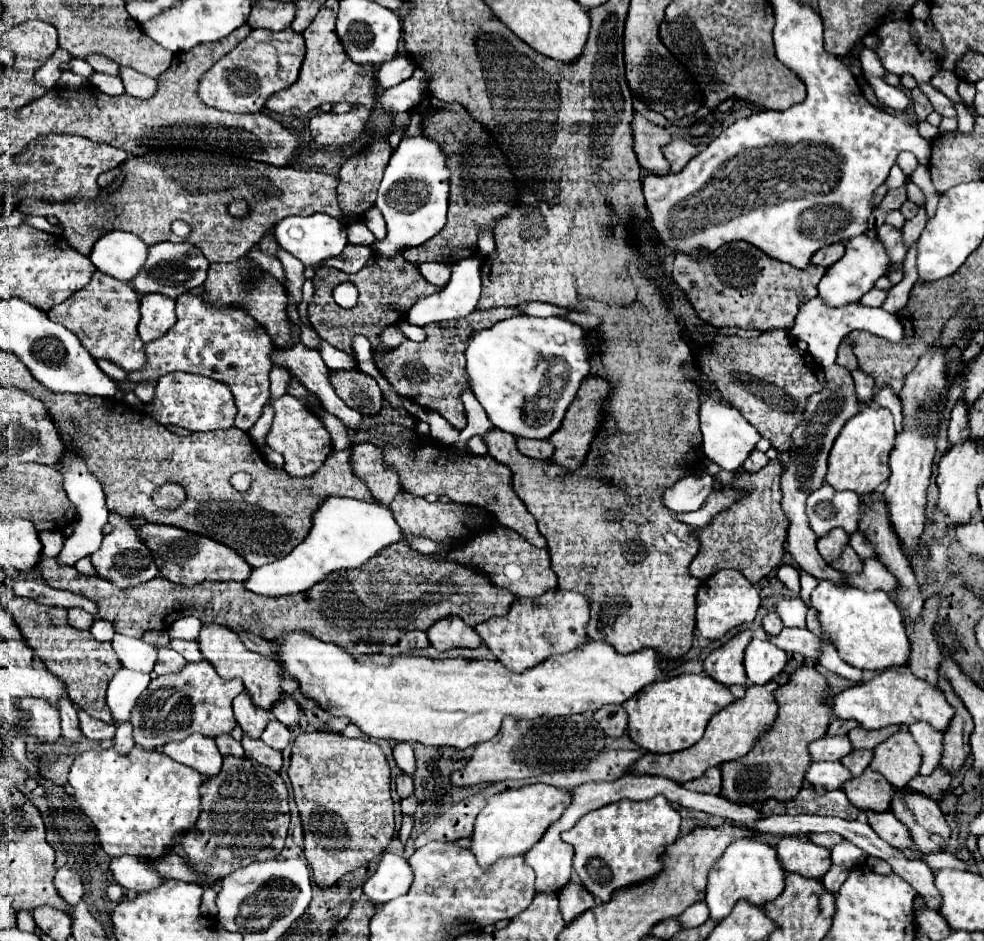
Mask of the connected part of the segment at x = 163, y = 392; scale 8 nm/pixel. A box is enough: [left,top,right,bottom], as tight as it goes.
[148,373,236,431]

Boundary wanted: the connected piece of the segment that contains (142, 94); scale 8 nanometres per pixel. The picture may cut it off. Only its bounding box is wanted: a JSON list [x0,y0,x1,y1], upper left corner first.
[120,67,156,99]

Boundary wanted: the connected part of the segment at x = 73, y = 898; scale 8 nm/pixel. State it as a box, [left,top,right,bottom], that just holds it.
[54,867,84,905]

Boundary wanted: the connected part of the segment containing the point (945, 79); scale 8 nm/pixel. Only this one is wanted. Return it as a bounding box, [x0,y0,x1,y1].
[930,69,962,103]

